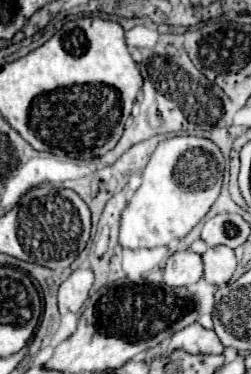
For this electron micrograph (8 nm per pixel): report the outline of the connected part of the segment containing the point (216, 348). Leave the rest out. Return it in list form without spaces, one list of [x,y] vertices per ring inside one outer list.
[[[198,322],[176,332],[164,354],[168,356],[176,348],[186,350],[190,354],[222,354],[224,352],[224,344],[218,340],[216,332],[202,328]]]

